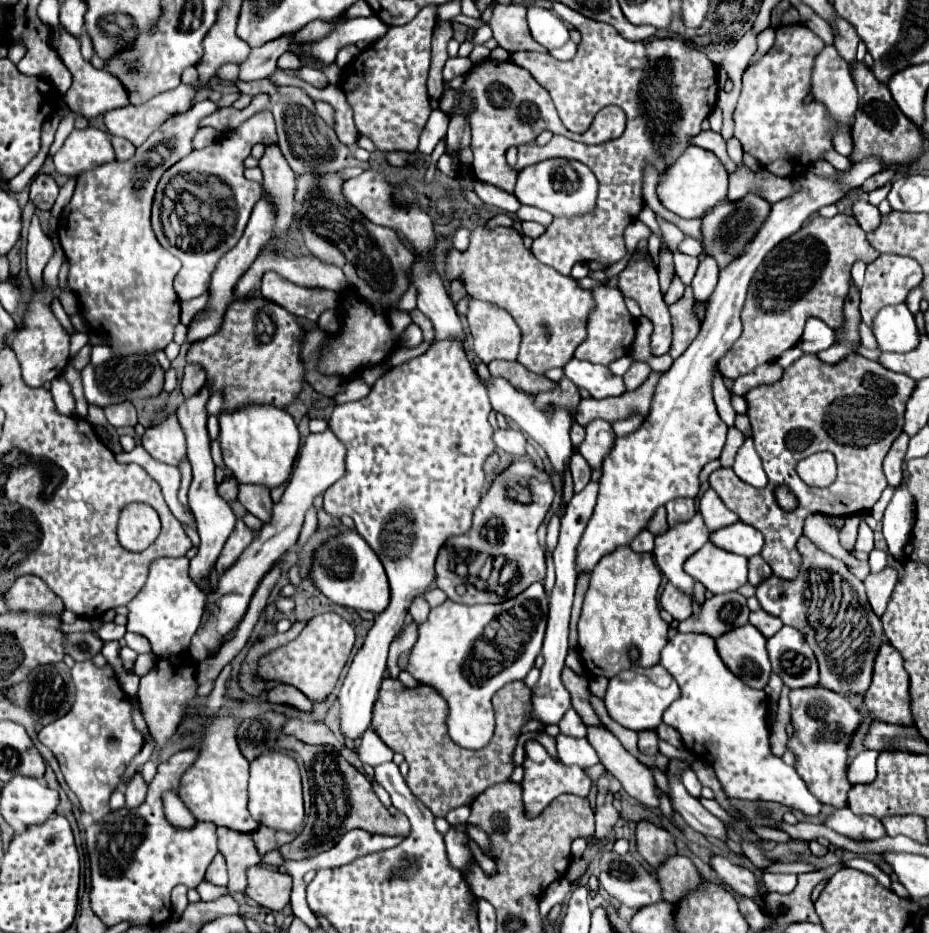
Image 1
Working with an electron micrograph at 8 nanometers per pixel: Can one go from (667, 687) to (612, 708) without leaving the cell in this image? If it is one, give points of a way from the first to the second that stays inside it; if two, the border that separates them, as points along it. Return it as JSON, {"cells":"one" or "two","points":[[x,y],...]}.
{"cells":"one","points":[[618,687]]}

